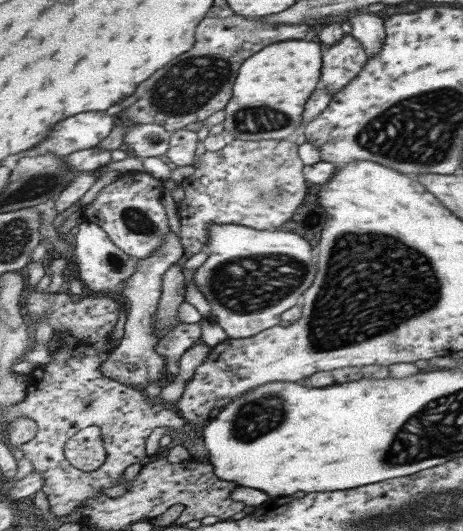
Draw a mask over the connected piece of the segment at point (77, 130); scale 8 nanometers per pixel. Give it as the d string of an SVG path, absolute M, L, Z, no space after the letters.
M89 111L63 120L59 128L35 150L25 152L25 157L36 157L55 153L66 157L77 151L95 148L114 130L120 117L111 116L105 111Z

